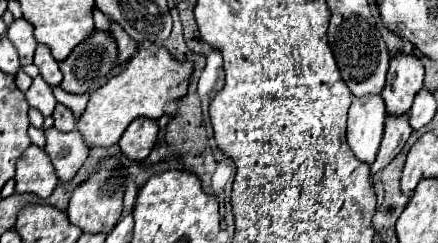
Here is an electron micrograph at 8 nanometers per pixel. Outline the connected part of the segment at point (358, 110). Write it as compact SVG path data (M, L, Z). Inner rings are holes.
M380 94L354 96L348 110L348 146L356 158L372 164L378 154L386 118L386 106Z

